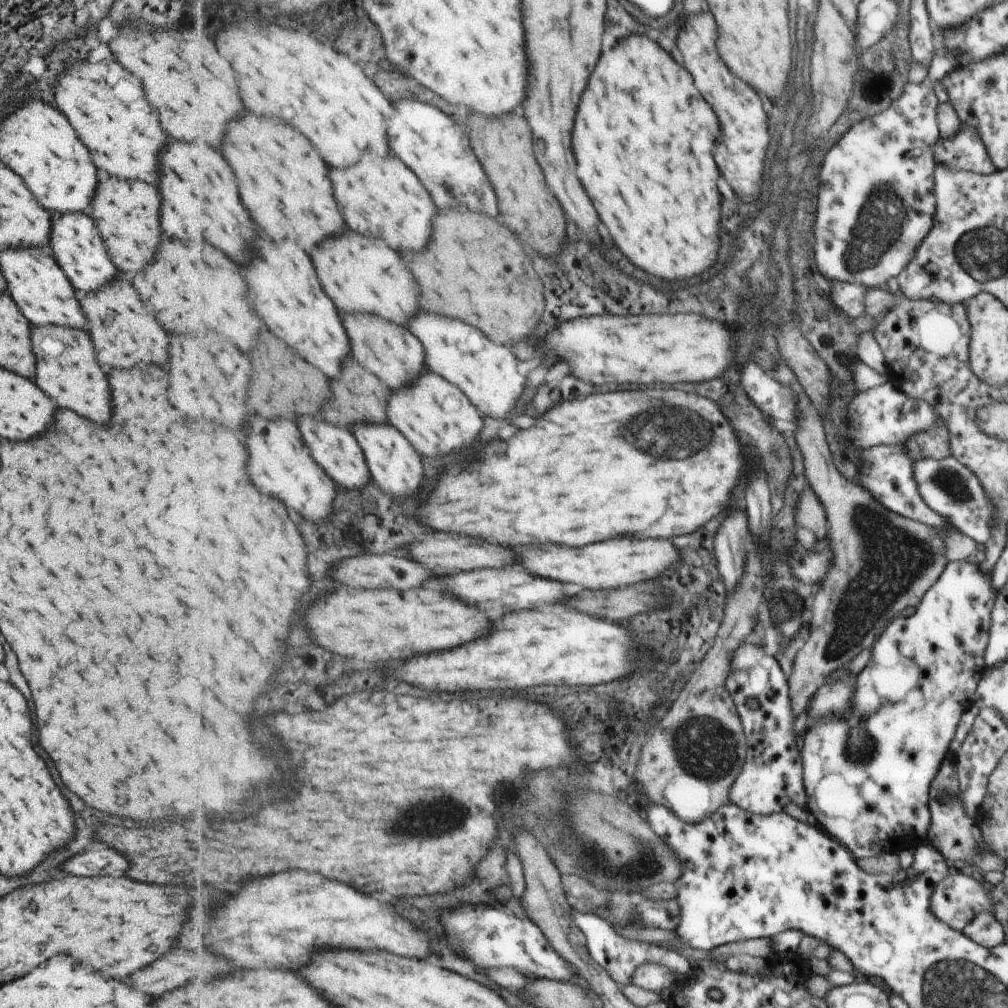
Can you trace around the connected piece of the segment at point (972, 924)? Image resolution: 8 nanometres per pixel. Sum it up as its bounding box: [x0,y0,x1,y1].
[960,912,1005,947]

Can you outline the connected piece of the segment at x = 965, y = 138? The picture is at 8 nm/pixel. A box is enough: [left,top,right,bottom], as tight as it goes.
[934,125,995,174]

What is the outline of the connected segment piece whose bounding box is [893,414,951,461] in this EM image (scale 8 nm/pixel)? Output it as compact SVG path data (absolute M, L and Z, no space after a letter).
M937 414L934 417L934 423L928 428L919 431L918 433L908 436L904 443L893 444L899 446L904 454L912 461L919 459L945 459L950 456L950 434L946 429L946 422Z

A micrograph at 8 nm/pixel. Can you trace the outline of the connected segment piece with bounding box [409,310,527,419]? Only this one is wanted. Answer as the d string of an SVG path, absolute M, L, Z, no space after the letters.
M421 310L409 318L409 328L423 340L426 349L426 366L444 379L456 384L481 410L483 416L505 418L515 408L515 400L523 394L527 378L517 368L517 356L503 344L495 344L479 328L463 320L445 318Z

